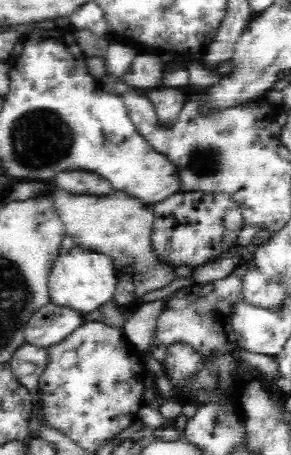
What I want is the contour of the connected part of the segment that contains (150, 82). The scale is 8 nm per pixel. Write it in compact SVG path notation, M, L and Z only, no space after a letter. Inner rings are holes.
M138 52L134 57L128 72L123 74L126 84L142 90L156 90L158 76L162 75L163 66L160 64L158 55L152 52Z

